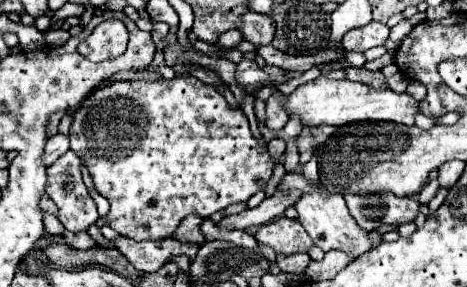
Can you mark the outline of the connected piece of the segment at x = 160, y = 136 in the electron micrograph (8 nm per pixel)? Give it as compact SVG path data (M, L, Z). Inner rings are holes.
M175 76L171 80L165 80L165 78L159 78L159 80L121 80L121 82L99 86L99 90L95 90L95 94L89 94L81 102L79 110L75 110L69 138L71 138L71 150L75 154L79 154L79 158L87 166L87 170L89 170L89 174L93 178L95 190L101 196L105 196L109 200L109 204L111 204L111 208L109 208L109 212L105 216L107 226L111 226L121 236L133 238L133 240L169 238L177 230L179 222L189 214L199 214L201 218L207 218L213 212L219 212L219 210L227 208L229 204L247 202L253 194L257 194L259 190L265 188L265 184L273 176L273 168L275 168L275 160L269 156L267 144L257 144L255 136L249 130L249 122L247 122L247 116L243 114L243 110L241 108L231 108L227 104L227 100L217 92L215 86L203 84L201 80L197 80L193 76L185 76L185 78L183 76Z

